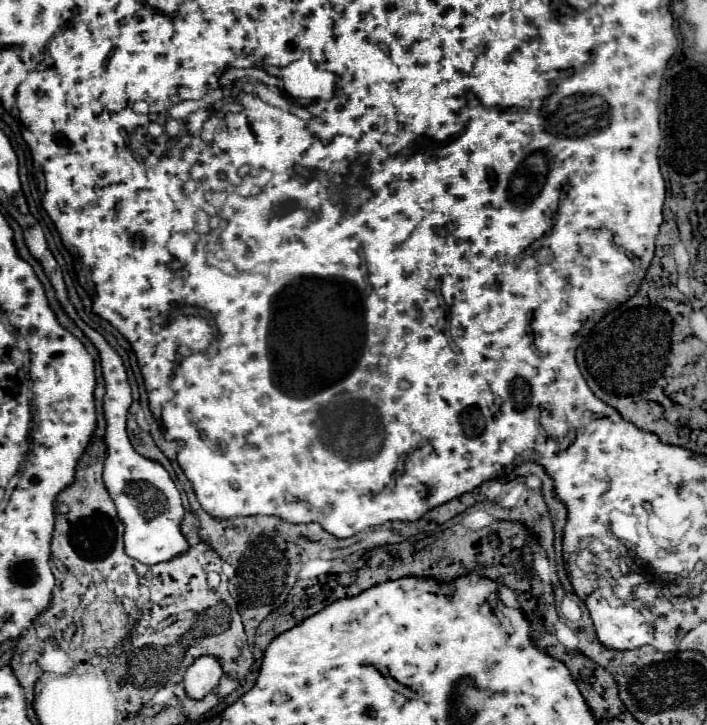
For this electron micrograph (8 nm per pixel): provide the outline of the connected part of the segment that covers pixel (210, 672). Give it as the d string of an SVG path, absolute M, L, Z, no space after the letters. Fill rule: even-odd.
M199 657L187 671L183 679L183 687L189 697L201 699L207 693L211 693L217 687L217 681L221 679L221 663L217 657Z

